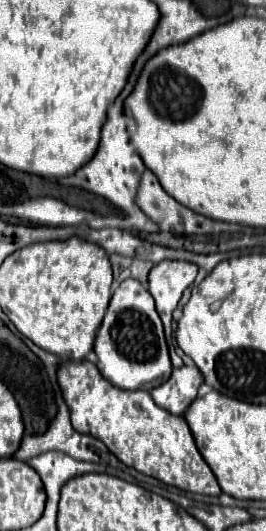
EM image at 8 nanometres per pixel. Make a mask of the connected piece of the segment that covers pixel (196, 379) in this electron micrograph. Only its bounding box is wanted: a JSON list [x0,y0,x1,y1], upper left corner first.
[151,365,203,415]

